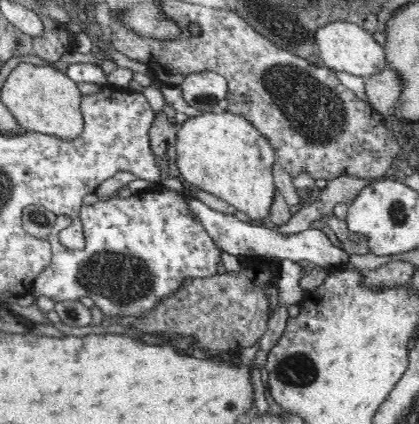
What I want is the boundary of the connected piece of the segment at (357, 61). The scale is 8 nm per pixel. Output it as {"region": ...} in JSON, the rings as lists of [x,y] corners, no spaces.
{"region":[[[334,23],[330,27],[324,27],[316,33],[320,55],[326,61],[326,65],[332,71],[344,71],[356,77],[374,77],[380,75],[386,69],[386,53],[380,47],[380,43],[374,39],[374,35],[366,33],[364,29],[352,25],[352,23]]]}

